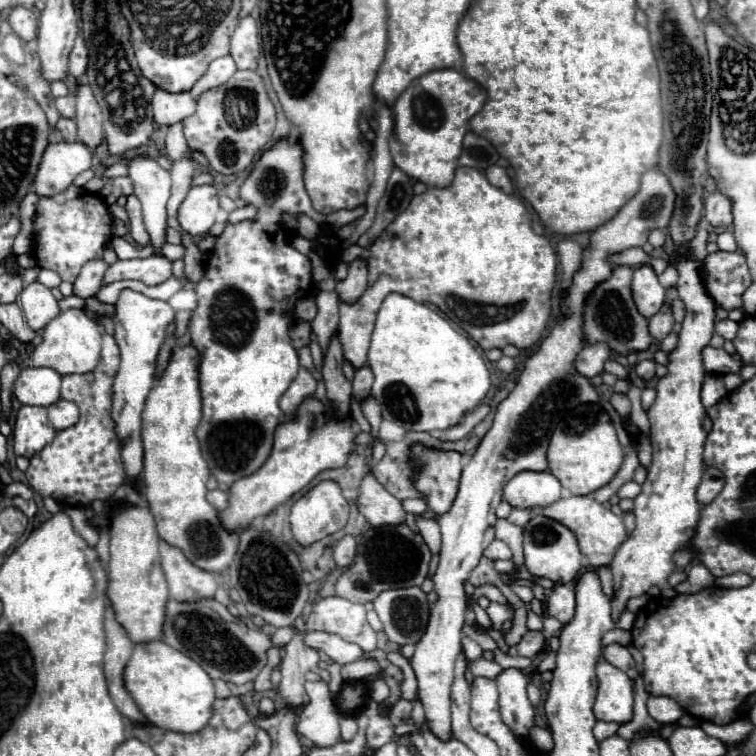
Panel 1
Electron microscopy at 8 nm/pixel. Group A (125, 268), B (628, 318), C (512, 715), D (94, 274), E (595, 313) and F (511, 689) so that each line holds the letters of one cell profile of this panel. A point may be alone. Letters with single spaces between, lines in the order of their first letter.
A
B E
C F
D

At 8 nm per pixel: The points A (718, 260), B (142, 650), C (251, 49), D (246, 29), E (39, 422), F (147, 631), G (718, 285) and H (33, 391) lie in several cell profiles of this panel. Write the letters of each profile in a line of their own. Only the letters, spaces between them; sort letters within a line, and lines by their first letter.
A G
B
C D
E
F
H

